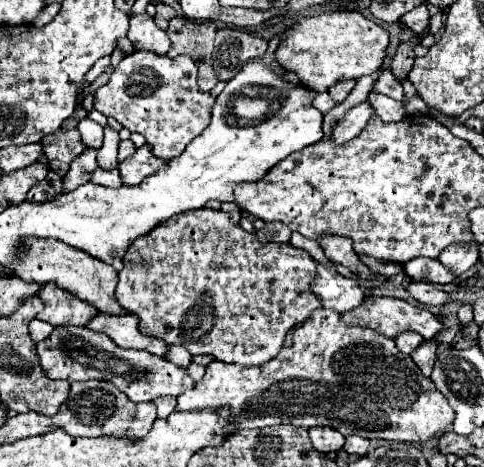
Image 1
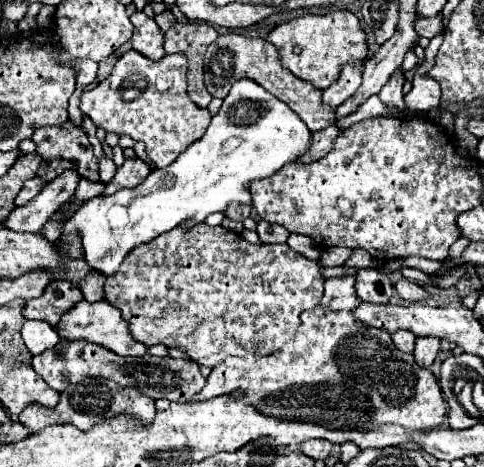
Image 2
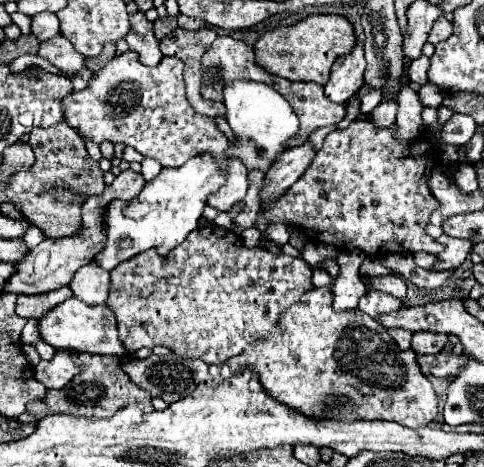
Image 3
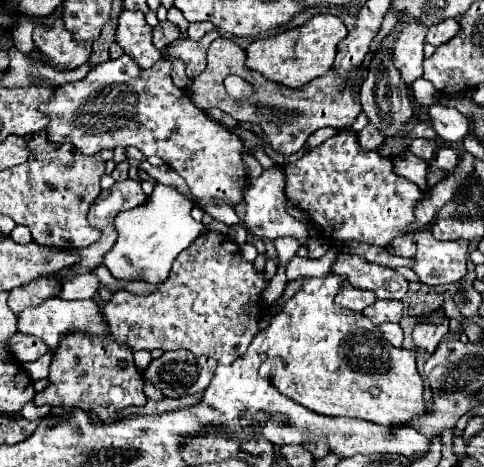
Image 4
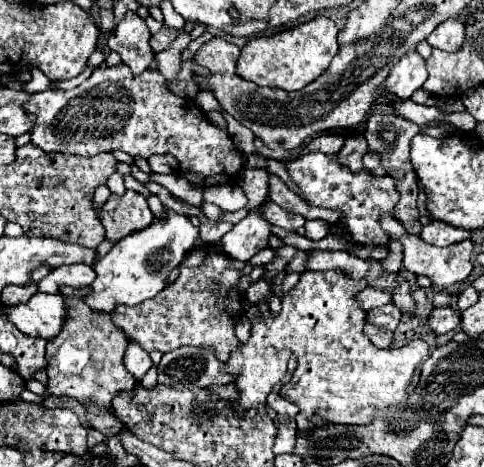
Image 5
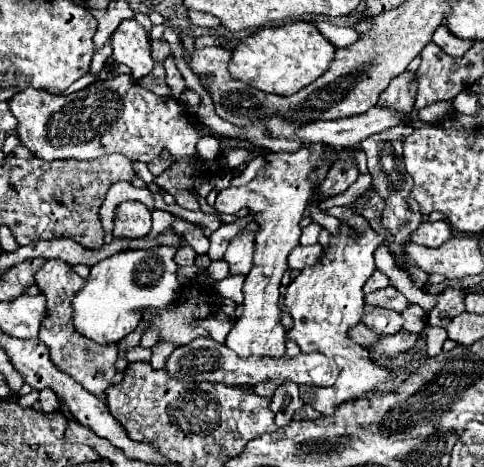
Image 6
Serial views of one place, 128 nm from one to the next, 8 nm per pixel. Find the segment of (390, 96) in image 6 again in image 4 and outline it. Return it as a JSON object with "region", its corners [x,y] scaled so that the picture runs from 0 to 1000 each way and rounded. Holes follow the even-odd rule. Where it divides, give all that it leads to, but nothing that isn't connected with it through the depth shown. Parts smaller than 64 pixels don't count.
{"region":[[[835,39],[826,56],[831,56],[831,69],[822,73],[822,86],[818,86],[814,133],[831,176],[847,188],[855,171],[872,167],[872,128],[876,128],[872,99],[876,99],[876,77],[884,60],[851,39]]]}

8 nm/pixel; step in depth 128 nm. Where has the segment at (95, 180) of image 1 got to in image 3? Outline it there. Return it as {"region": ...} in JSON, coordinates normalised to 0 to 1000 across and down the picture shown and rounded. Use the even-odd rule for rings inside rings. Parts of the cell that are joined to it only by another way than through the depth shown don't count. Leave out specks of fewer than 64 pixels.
{"region":[[[62,484],[62,488],[50,497],[45,514],[50,514],[50,522],[54,522],[58,531],[70,531],[70,527],[79,527],[87,514],[95,514],[95,510],[83,505],[83,488],[66,488],[66,484]]]}

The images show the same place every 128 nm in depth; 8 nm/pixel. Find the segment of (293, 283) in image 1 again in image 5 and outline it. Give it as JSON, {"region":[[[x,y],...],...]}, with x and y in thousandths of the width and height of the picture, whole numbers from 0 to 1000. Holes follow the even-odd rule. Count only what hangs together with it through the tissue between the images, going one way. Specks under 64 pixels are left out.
{"region":[[[442,527],[397,535],[372,565],[372,591],[322,638],[285,655],[248,655],[231,672],[231,690],[260,715],[264,728],[289,737],[302,754],[355,754],[372,741],[438,741],[455,771],[471,771],[475,749],[496,737],[483,715],[483,694],[500,681],[504,634],[492,621],[496,582],[471,574],[479,557]]]}

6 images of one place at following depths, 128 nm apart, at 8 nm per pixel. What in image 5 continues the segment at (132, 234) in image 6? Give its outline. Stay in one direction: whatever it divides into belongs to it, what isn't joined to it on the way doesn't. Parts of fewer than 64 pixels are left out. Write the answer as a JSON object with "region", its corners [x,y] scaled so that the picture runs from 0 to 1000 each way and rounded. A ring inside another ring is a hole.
{"region":[[[264,407],[256,420],[227,415],[223,433],[211,441],[207,471],[219,488],[219,510],[231,518],[244,518],[264,501],[306,488],[318,463],[298,420]]]}

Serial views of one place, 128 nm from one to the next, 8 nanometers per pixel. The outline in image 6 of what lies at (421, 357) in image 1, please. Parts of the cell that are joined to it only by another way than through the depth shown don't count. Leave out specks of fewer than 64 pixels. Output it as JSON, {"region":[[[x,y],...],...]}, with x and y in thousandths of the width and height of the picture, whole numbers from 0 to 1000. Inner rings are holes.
{"region":[[[921,617],[913,630],[905,630],[905,647],[901,647],[901,655],[888,664],[888,672],[884,672],[884,681],[888,681],[884,694],[921,702],[926,690],[930,690],[938,677],[946,677],[946,672],[955,672],[955,668],[963,664],[963,655],[959,655],[959,634],[963,634],[963,621],[959,621],[959,617],[946,617],[946,621]]]}

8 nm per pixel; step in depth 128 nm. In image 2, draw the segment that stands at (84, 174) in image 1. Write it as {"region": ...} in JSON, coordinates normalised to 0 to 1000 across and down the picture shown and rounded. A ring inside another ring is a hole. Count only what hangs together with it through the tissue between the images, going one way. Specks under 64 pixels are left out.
{"region":[[[136,364],[116,385],[99,390],[91,407],[70,420],[54,441],[29,445],[4,475],[4,484],[29,497],[79,497],[99,475],[99,467],[149,424],[161,385],[165,377],[157,368]]]}

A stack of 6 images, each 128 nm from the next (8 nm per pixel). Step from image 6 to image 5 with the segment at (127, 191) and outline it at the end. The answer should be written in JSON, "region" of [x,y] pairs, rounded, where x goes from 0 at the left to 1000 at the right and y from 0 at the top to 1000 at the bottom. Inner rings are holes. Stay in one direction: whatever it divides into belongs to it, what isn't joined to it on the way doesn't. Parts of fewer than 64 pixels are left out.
{"region":[[[231,373],[227,381],[223,381],[223,390],[219,390],[219,398],[227,403],[227,411],[231,415],[244,415],[244,420],[252,420],[256,411],[260,411],[260,398],[256,398],[256,381],[252,381],[252,373]]]}

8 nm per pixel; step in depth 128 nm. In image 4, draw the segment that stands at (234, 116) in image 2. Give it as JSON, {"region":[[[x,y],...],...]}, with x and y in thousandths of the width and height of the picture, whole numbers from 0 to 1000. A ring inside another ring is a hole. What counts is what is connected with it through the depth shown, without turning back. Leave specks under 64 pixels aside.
{"region":[[[471,163],[471,171],[463,171],[463,180],[483,210],[512,210],[521,201],[521,184],[512,184],[512,176],[496,171],[492,163]],[[322,394],[298,441],[248,454],[248,463],[240,463],[244,514],[223,540],[223,561],[215,561],[227,587],[244,600],[293,600],[310,608],[339,604],[360,552],[426,493],[421,480],[401,480],[401,467],[393,463],[397,441],[401,433],[368,407]]]}

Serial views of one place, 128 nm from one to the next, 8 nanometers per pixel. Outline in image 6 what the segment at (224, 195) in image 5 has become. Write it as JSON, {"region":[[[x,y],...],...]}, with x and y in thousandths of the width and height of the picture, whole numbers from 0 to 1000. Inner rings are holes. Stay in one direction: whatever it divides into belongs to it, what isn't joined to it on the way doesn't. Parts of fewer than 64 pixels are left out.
{"region":[[[665,304],[620,313],[612,325],[570,325],[550,330],[550,360],[541,360],[529,381],[496,403],[467,403],[450,415],[442,433],[442,450],[455,458],[488,458],[500,445],[525,463],[533,480],[529,514],[525,514],[525,574],[508,591],[504,604],[504,668],[488,685],[483,702],[467,724],[467,741],[483,749],[496,767],[512,762],[583,762],[587,758],[587,719],[591,707],[579,690],[579,600],[595,578],[595,544],[616,527],[620,514],[620,471],[624,458],[649,415],[649,403],[665,394],[678,377],[682,355],[698,343],[702,321]],[[682,321],[682,343],[674,343],[674,325]]]}

